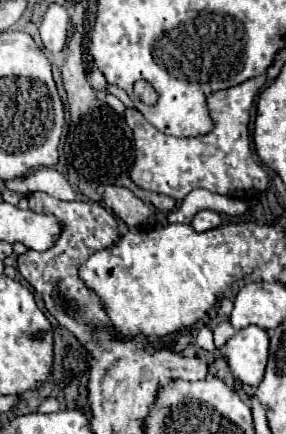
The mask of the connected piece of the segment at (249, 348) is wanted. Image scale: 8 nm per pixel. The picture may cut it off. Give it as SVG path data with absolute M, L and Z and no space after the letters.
M249 325L225 343L227 363L233 377L245 385L257 387L263 379L269 357L269 335L265 329Z

